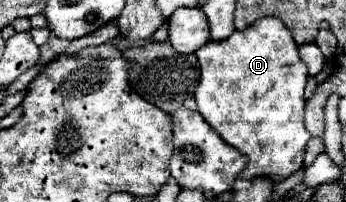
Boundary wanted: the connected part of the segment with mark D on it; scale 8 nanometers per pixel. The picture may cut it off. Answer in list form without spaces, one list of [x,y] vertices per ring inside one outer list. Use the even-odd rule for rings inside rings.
[[[262,18],[262,20],[256,20],[252,26],[248,26],[246,30],[236,30],[232,36],[228,36],[226,40],[220,40],[220,42],[208,42],[204,44],[204,48],[198,50],[198,62],[200,62],[200,70],[202,70],[202,76],[200,76],[200,84],[194,92],[196,96],[196,102],[198,102],[198,112],[204,116],[204,120],[222,136],[222,140],[234,148],[238,148],[240,154],[248,156],[252,160],[252,164],[248,164],[242,172],[240,172],[240,178],[252,178],[252,176],[272,176],[272,180],[276,182],[282,182],[286,180],[292,172],[300,170],[302,168],[302,156],[304,156],[304,148],[306,148],[306,142],[310,140],[308,136],[308,130],[304,128],[304,106],[306,106],[306,100],[304,100],[304,88],[306,88],[306,82],[308,82],[308,70],[304,68],[304,64],[300,62],[298,58],[298,46],[296,42],[292,40],[292,34],[288,32],[288,28],[278,20],[278,18]]]

